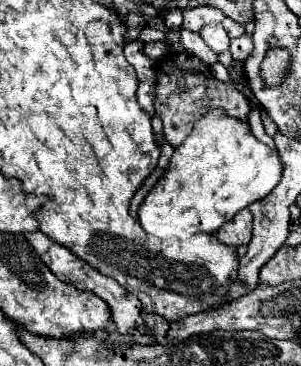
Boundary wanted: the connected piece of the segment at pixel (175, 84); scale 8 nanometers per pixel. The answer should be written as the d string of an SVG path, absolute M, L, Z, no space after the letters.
M169 51L157 67L155 75L155 113L163 121L163 133L171 147L179 147L191 133L193 123L213 107L223 107L223 111L235 119L249 119L251 105L243 93L233 85L227 85L215 77L211 67L187 51Z

